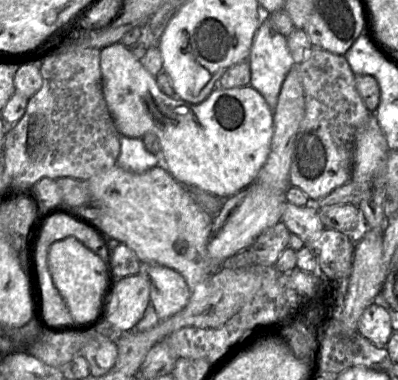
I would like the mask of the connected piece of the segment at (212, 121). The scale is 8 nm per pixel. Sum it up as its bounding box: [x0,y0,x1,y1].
[100,42,274,199]

